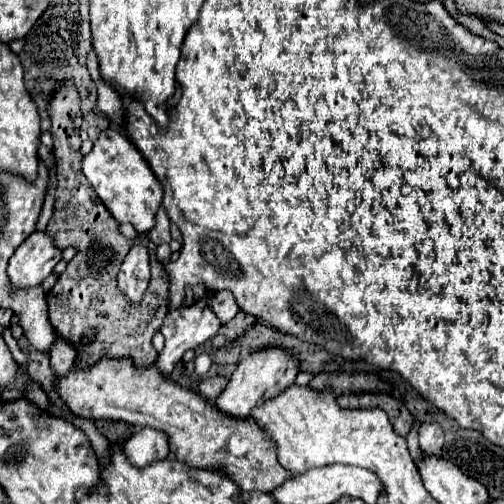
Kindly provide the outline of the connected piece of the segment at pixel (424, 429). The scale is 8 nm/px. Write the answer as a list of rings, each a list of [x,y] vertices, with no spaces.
[[[422,423],[420,427],[420,449],[428,455],[440,455],[444,445],[444,431],[438,423]]]

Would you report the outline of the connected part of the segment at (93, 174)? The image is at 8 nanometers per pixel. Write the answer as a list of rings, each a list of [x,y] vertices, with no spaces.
[[[116,129],[102,131],[94,141],[92,151],[82,159],[82,171],[118,223],[132,223],[138,233],[150,231],[154,227],[154,215],[162,205],[164,187],[152,173],[142,153],[122,133]]]

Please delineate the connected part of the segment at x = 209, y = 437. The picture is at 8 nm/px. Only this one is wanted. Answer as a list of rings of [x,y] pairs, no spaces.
[[[104,357],[98,359],[96,365],[86,367],[86,369],[76,369],[76,363],[72,365],[72,369],[68,371],[68,375],[64,377],[56,377],[56,391],[60,395],[60,399],[66,403],[66,407],[86,419],[116,419],[116,421],[126,421],[138,427],[154,427],[164,431],[170,439],[170,451],[178,457],[178,461],[184,461],[192,467],[222,467],[224,471],[228,471],[228,475],[244,489],[244,491],[264,491],[270,493],[274,489],[278,489],[284,481],[292,479],[294,473],[288,469],[282,469],[282,465],[276,459],[276,449],[272,445],[272,441],[266,437],[264,429],[260,429],[260,425],[256,423],[254,417],[246,417],[246,419],[236,419],[228,413],[222,413],[220,409],[216,409],[216,405],[208,403],[202,395],[198,395],[196,391],[178,385],[176,381],[172,381],[170,377],[166,377],[160,369],[156,369],[156,365],[150,367],[136,367],[132,359],[122,357],[122,359],[114,359],[114,357]]]

